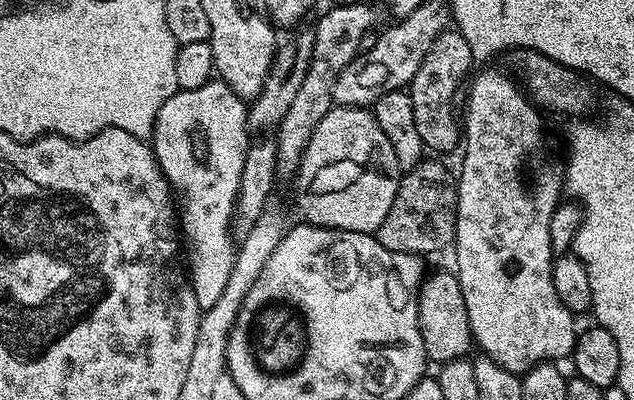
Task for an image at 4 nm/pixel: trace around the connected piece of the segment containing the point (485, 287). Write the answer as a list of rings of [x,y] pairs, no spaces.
[[[499,70],[477,74],[470,79],[467,115],[461,118],[464,162],[457,178],[454,269],[461,284],[461,296],[465,296],[474,345],[478,349],[480,346],[483,349],[480,351],[501,364],[501,368],[522,376],[540,362],[554,363],[559,360],[555,358],[566,354],[568,357],[575,348],[577,318],[561,304],[551,275],[551,221],[559,206],[559,192],[565,188],[565,166],[543,131],[540,107],[524,93],[520,83],[510,73],[502,74]]]

